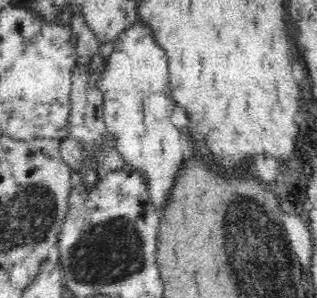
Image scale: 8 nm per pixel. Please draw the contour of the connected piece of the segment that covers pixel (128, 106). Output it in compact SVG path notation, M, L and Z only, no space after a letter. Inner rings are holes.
M139 19L113 41L113 51L97 87L103 100L103 118L108 133L116 140L116 150L126 164L144 174L149 183L150 200L157 211L164 211L178 179L178 169L188 152L181 146L182 130L170 122L175 103L170 95L167 53L156 42L148 24Z

